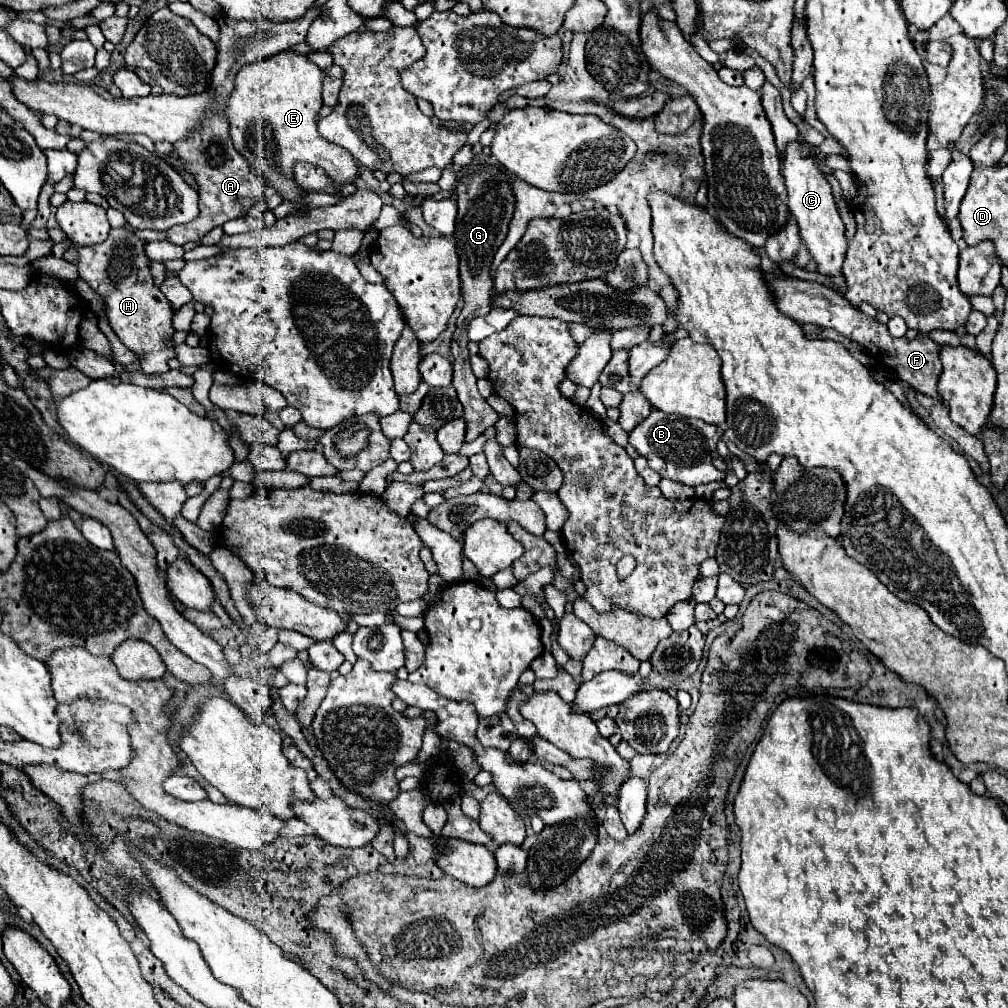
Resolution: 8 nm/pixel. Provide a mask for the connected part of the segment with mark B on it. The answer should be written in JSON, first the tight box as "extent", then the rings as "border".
{"extent":[630,410,728,486],"border":[[[652,410],[644,422],[640,422],[634,432],[630,432],[630,444],[648,460],[648,464],[662,476],[680,484],[698,486],[714,480],[724,480],[728,472],[720,472],[712,466],[712,454],[716,442],[722,438],[724,430],[720,426],[706,424],[694,418],[682,418],[676,414],[662,414]]]}

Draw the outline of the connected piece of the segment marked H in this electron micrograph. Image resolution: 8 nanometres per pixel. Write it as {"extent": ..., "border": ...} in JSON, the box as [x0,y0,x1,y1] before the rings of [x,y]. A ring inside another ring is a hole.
{"extent":[78,226,176,374],"border":[[[130,226],[110,230],[110,236],[106,242],[102,242],[98,246],[90,246],[90,248],[88,246],[78,248],[78,274],[104,300],[110,328],[116,332],[116,336],[120,338],[120,342],[124,346],[128,346],[134,354],[140,356],[142,371],[146,374],[162,374],[166,370],[170,370],[168,360],[176,358],[176,350],[170,344],[170,338],[174,334],[174,328],[172,328],[174,310],[170,308],[168,298],[154,286],[154,280],[152,280],[150,268],[148,268],[148,258],[144,254],[144,242],[136,238],[134,230]]]}

